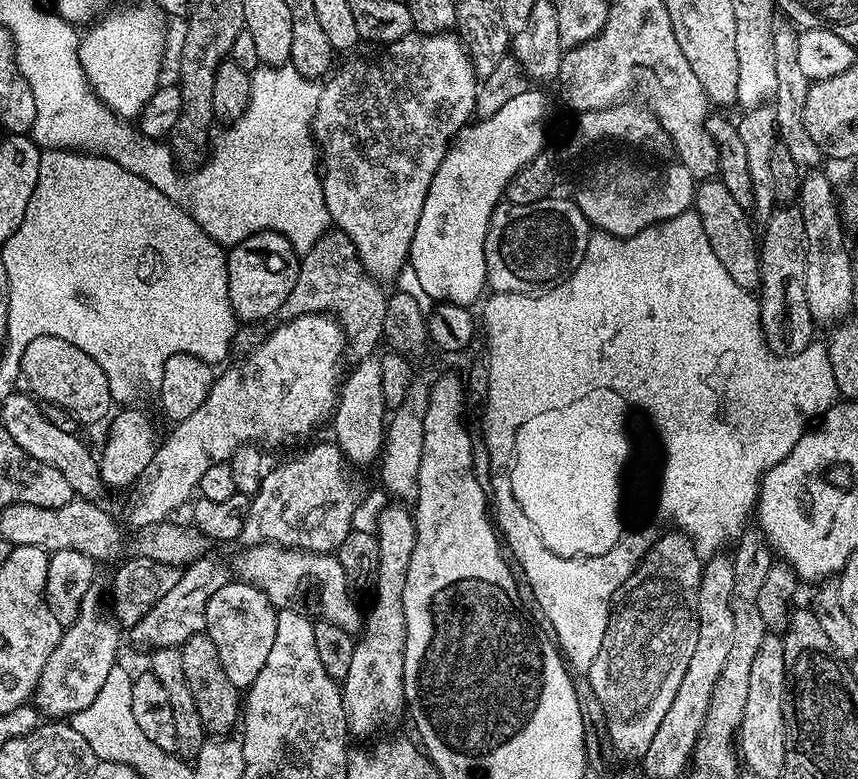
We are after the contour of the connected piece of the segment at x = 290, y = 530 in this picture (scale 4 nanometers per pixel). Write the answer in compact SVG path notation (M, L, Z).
M334 442L316 444L313 448L306 449L301 456L296 456L277 468L269 467L261 478L256 494L251 497L248 517L239 539L248 546L281 544L284 548L302 548L305 552L335 553L342 546L346 534L353 531L352 519L360 504L360 492L352 481L351 470L353 471L344 451Z

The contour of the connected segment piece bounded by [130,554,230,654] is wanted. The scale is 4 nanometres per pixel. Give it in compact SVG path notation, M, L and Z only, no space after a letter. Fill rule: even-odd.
M205 554L181 571L178 582L158 602L154 603L145 616L130 629L132 644L141 648L144 654L151 654L159 648L179 648L191 636L204 632L206 602L214 598L217 590L230 583L230 568L212 554ZM229 572L229 576L228 576Z

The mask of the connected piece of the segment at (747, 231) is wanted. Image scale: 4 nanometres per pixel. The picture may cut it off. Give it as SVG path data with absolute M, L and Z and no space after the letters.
M718 178L701 180L696 185L694 211L702 222L702 228L706 230L706 238L710 238L710 246L714 246L714 254L718 254L718 262L722 262L722 266L726 266L730 278L734 278L734 282L738 282L738 286L743 288L749 290L759 289L760 249L758 247L758 238L756 234L752 234L752 226L748 222L749 213L742 206L738 206L734 194L730 194L730 190L726 190L726 186Z

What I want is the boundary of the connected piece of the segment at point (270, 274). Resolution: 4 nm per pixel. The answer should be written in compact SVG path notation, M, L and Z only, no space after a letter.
M259 232L231 245L226 255L230 302L237 317L244 322L275 317L282 302L290 298L290 290L294 290L294 282L300 273L301 257L293 244L280 232Z

